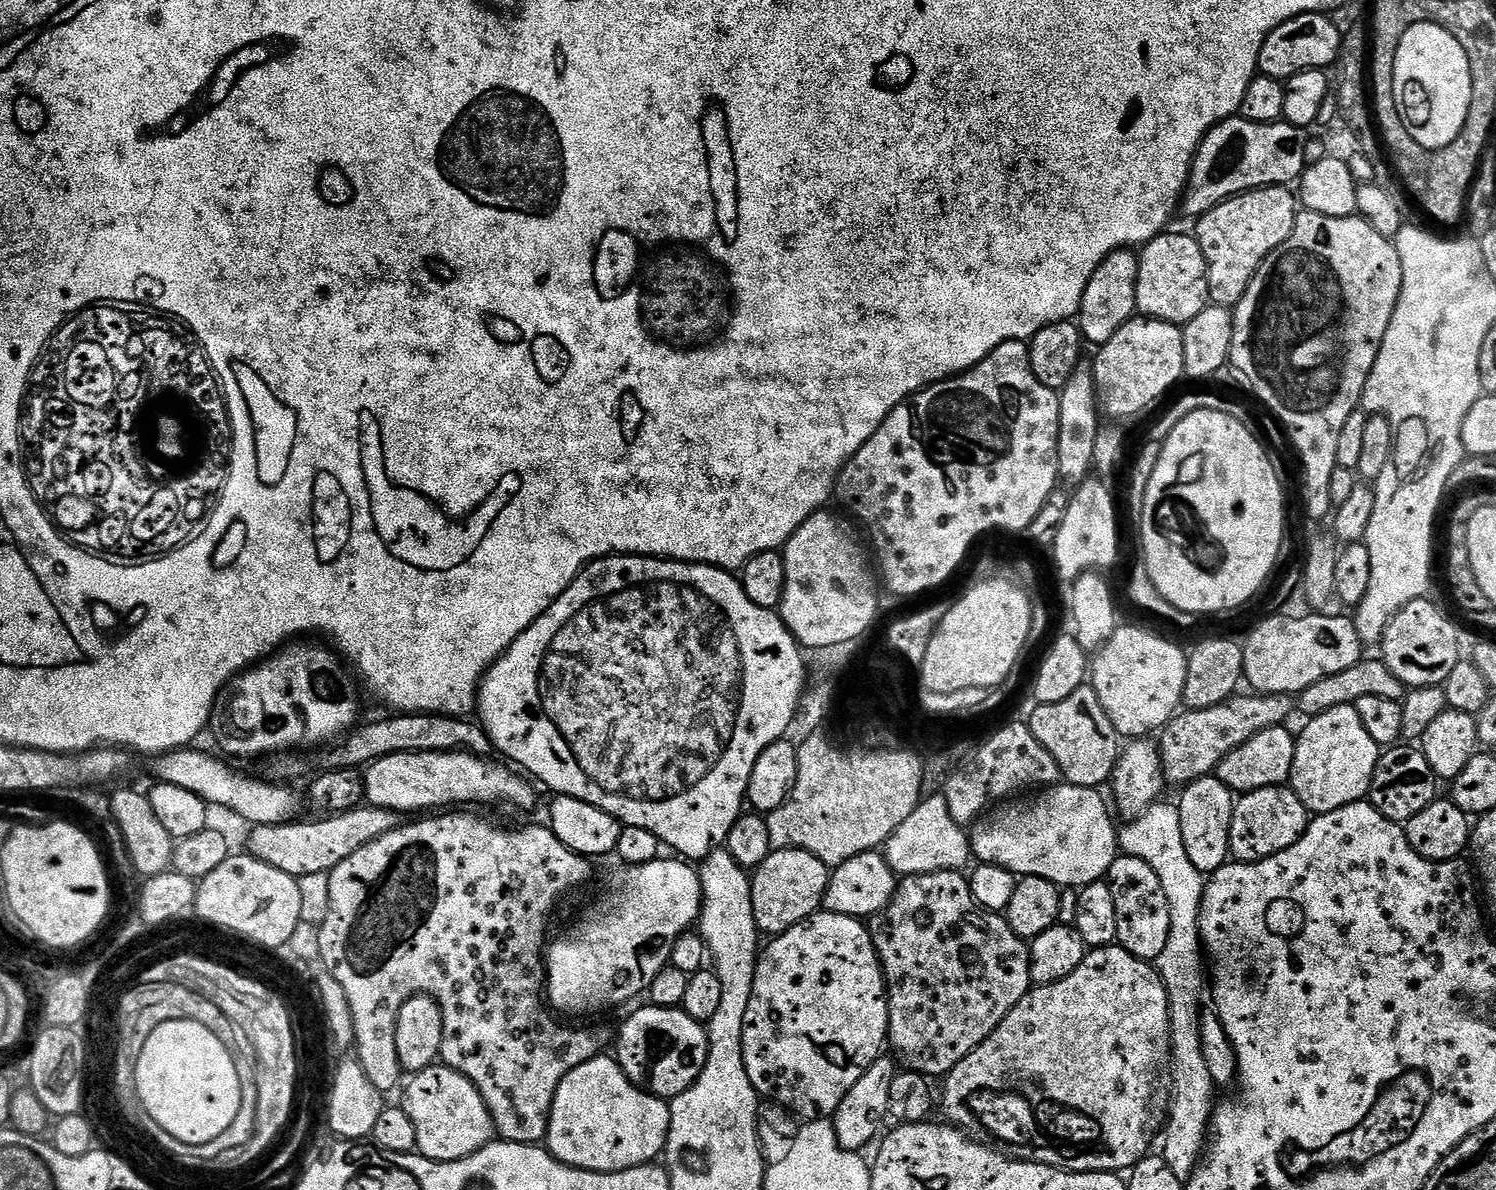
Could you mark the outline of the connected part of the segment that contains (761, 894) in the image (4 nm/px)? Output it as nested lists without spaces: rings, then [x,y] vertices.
[[[778,848],[751,873],[754,922],[765,937],[779,936],[781,932],[798,926],[815,912],[821,911],[828,889],[829,865],[801,848]]]

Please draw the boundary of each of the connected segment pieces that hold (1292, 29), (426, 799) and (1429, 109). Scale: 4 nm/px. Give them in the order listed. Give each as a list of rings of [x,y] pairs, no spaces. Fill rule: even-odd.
[[[1311,12],[1290,18],[1266,38],[1260,51],[1259,75],[1286,82],[1294,74],[1302,74],[1306,70],[1331,69],[1331,64],[1333,67],[1340,59],[1341,39],[1342,33],[1334,30],[1331,15]]]
[[[403,752],[402,754],[390,754],[372,761],[363,769],[364,799],[373,808],[386,808],[391,812],[401,814],[407,814],[407,812],[424,814],[427,813],[424,812],[427,808],[444,810],[447,809],[444,808],[447,804],[456,804],[452,806],[468,806],[464,804],[513,804],[516,808],[534,807],[536,792],[527,784],[529,781],[519,771],[513,770],[503,763],[500,764],[495,764],[492,758],[472,756],[468,752]]]
[[[1441,24],[1410,26],[1410,30],[1402,34],[1394,58],[1394,102],[1413,145],[1417,149],[1439,150],[1455,144],[1458,134],[1462,134],[1462,126],[1466,126],[1471,97],[1470,58],[1466,58],[1466,50],[1462,50],[1458,38],[1454,38],[1454,34],[1450,34]]]

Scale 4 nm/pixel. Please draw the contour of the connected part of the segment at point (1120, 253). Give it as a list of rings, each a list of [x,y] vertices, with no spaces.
[[[1120,248],[1110,255],[1094,270],[1090,282],[1086,286],[1086,294],[1082,294],[1082,302],[1078,313],[1078,327],[1081,337],[1093,346],[1110,342],[1126,321],[1137,315],[1136,287],[1138,286],[1138,266],[1140,261],[1135,251]]]

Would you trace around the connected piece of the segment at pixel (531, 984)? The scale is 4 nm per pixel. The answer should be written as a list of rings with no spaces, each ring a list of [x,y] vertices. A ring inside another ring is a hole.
[[[456,810],[453,816],[436,814],[433,820],[420,818],[417,824],[405,823],[393,832],[382,834],[374,842],[362,846],[346,862],[342,862],[329,875],[330,910],[326,914],[326,922],[319,925],[321,938],[321,954],[319,963],[323,971],[329,972],[346,990],[346,1002],[350,1002],[352,1011],[352,1035],[354,1045],[360,1053],[358,1059],[366,1078],[382,1094],[389,1094],[396,1088],[396,1083],[402,1077],[402,1069],[398,1062],[396,1050],[396,1023],[402,1006],[411,996],[433,996],[442,1010],[442,1050],[440,1060],[448,1067],[458,1070],[482,1094],[486,1106],[492,1115],[492,1126],[495,1135],[501,1140],[509,1140],[515,1144],[539,1145],[548,1135],[548,1119],[552,1113],[552,1103],[561,1082],[578,1066],[590,1062],[594,1057],[605,1051],[604,1040],[596,1032],[588,1028],[567,1028],[555,1020],[557,1017],[546,1007],[542,993],[546,988],[546,939],[548,919],[556,908],[556,903],[567,892],[580,888],[592,876],[593,861],[587,856],[580,856],[569,850],[558,837],[552,833],[551,827],[516,828],[507,832],[504,828],[495,828],[476,816],[467,816],[467,811]]]

